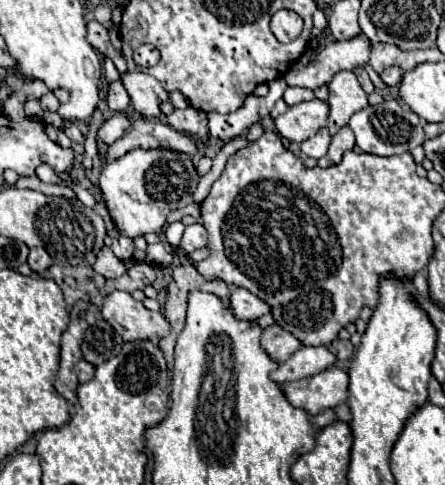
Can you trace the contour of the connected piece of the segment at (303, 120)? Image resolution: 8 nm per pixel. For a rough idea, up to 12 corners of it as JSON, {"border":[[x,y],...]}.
{"border":[[313,98],[275,118],[291,142],[315,136],[327,122],[329,104]]}

